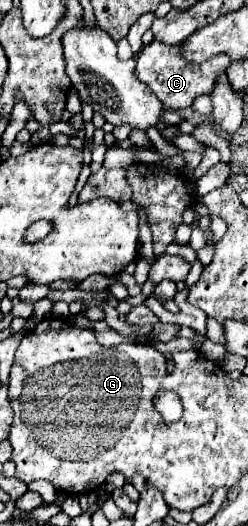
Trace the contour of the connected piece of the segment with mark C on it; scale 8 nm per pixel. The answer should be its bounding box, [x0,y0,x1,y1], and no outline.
[136,41,230,109]

